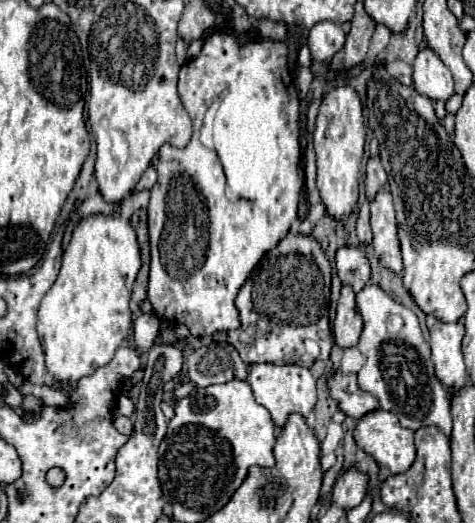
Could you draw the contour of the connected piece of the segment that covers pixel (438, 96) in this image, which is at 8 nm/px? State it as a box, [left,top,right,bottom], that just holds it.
[414,50,454,102]

